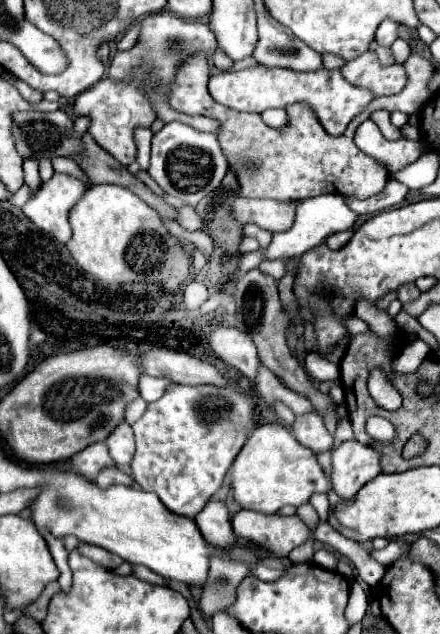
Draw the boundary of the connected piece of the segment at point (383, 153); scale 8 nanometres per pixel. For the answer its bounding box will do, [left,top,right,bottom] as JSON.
[355,120,421,174]

